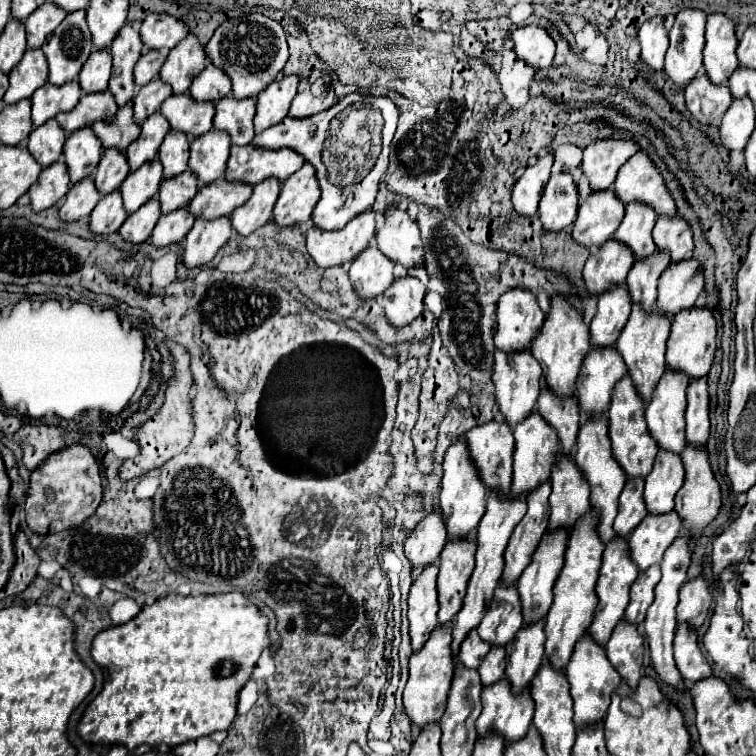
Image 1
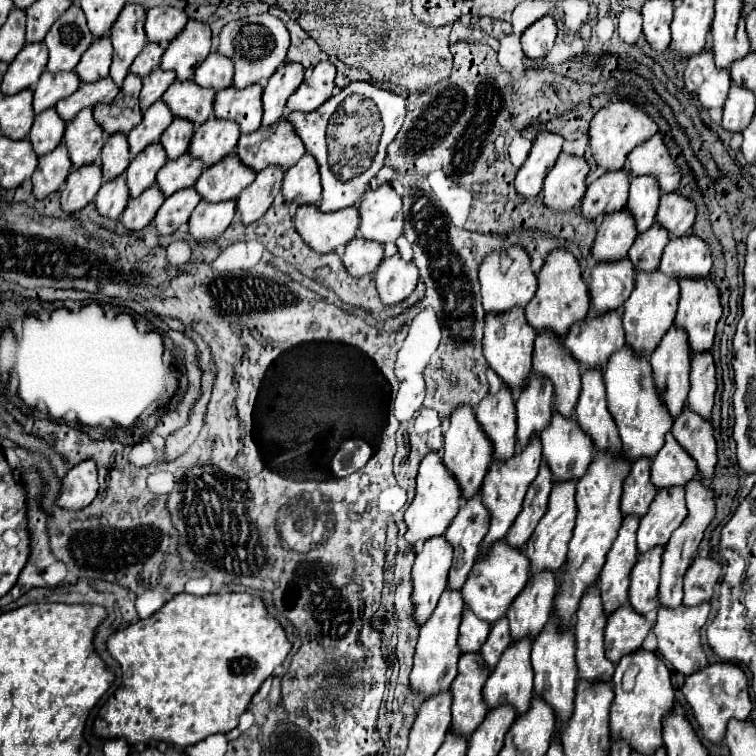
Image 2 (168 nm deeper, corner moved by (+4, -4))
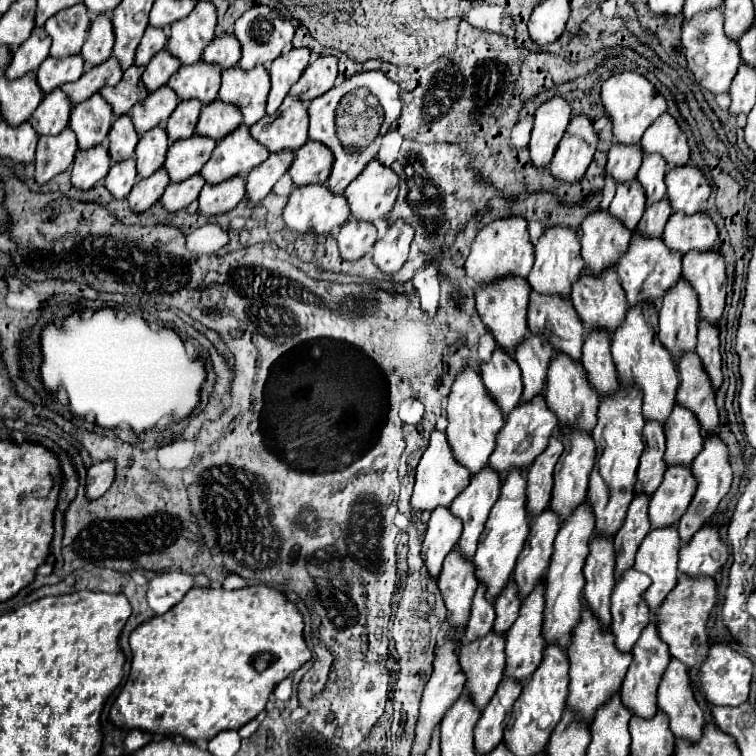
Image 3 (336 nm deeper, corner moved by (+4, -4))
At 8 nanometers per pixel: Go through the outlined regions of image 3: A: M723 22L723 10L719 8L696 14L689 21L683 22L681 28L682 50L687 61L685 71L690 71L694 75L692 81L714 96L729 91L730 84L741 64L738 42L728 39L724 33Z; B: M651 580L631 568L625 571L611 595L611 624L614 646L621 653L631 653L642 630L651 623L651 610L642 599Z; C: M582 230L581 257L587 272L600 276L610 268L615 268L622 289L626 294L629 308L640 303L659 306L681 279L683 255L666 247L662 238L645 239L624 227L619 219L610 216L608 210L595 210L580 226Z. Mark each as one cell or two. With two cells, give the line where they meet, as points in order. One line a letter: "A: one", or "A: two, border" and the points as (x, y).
A: one
B: one
C: two, border (632, 232), (627, 252), (615, 267)

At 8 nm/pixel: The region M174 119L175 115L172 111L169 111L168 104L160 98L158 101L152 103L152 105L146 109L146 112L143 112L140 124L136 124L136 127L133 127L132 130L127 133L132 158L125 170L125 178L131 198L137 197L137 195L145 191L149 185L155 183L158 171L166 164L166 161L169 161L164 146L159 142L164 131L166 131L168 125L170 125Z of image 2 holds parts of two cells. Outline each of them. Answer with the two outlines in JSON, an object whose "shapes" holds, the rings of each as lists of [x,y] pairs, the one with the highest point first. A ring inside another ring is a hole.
{"shapes":[[[[162,98],[152,103],[146,112],[143,112],[140,124],[136,124],[136,127],[127,133],[131,156],[139,155],[140,151],[151,143],[160,142],[164,131],[174,119],[175,115],[169,111],[168,104],[162,101]]],[[[151,143],[139,155],[131,158],[125,170],[125,178],[130,190],[131,198],[137,197],[145,191],[149,185],[156,181],[156,175],[160,168],[166,164],[168,157],[164,146],[158,143]]]]}

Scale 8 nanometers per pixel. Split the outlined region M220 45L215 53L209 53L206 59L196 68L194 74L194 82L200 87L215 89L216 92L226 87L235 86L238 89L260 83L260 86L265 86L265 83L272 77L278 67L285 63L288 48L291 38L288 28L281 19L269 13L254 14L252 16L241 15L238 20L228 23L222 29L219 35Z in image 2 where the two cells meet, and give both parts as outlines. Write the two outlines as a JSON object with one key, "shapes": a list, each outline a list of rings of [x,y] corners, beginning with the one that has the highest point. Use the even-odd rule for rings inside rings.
{"shapes":[[[[269,13],[254,14],[252,16],[241,15],[238,20],[228,23],[219,35],[220,45],[217,52],[232,58],[235,74],[233,86],[238,89],[260,83],[265,83],[272,77],[278,67],[285,63],[291,38],[288,28],[281,19]]],[[[215,52],[209,53],[196,68],[193,80],[200,87],[215,89],[218,92],[233,86],[234,74],[235,68],[232,58]]]]}

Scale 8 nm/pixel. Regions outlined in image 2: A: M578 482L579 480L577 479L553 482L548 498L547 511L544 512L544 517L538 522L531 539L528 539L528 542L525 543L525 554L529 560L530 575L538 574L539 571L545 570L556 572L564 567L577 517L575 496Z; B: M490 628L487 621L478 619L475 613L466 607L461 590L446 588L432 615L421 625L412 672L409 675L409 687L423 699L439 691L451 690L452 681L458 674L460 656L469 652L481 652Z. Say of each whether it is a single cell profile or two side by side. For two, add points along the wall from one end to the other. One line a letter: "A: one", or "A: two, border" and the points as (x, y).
A: one
B: two, border (466, 607), (460, 617), (457, 639), (462, 654)

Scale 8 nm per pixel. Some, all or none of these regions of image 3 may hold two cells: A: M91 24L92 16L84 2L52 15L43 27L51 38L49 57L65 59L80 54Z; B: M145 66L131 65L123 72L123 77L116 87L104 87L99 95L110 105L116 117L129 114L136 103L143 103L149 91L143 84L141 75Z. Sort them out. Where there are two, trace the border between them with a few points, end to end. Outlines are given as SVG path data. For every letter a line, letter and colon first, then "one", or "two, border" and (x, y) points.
A: one
B: one

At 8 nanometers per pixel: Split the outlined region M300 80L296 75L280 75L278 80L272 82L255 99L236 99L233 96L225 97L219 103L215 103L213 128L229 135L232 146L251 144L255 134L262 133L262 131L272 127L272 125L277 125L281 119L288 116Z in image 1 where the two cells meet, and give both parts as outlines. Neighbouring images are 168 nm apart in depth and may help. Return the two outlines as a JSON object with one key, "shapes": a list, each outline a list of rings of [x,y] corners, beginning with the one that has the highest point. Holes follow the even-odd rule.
{"shapes":[[[[280,75],[278,80],[255,97],[256,114],[253,118],[255,134],[277,125],[281,119],[288,116],[300,80],[296,75]]],[[[225,97],[219,103],[215,103],[213,128],[229,135],[232,146],[248,145],[255,137],[253,126],[255,114],[255,99]]]]}

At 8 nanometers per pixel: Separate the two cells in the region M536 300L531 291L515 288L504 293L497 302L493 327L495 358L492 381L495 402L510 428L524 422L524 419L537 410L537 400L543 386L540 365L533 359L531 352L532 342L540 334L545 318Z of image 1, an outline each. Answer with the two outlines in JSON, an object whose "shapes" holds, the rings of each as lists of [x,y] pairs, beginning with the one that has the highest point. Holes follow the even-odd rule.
{"shapes":[[[[515,288],[504,293],[497,302],[493,341],[495,348],[499,348],[505,355],[531,352],[532,342],[535,342],[540,334],[545,318],[536,300],[536,296],[531,291]]],[[[495,348],[492,381],[495,388],[495,402],[498,403],[499,412],[504,415],[504,422],[510,428],[524,422],[524,419],[527,419],[533,411],[537,410],[537,400],[543,385],[541,368],[536,359],[533,359],[532,352],[509,356],[505,355],[499,348]]]]}

